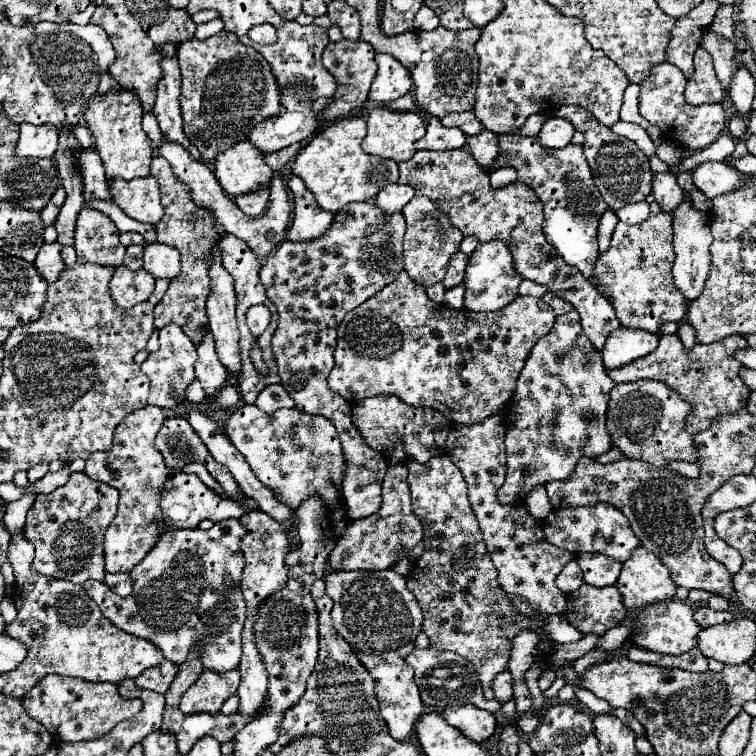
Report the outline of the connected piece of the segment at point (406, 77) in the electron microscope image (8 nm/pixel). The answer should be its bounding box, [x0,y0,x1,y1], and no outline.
[368,53,412,103]

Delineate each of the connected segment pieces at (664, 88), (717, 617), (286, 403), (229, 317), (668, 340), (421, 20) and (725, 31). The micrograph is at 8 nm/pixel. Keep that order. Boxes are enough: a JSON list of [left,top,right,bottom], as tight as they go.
[[640,63,726,151],[694,607,734,627],[254,385,294,411],[206,245,242,377],[608,335,750,435],[414,5,440,31],[710,17,734,39]]

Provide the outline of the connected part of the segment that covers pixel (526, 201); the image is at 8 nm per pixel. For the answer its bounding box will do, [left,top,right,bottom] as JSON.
[400,151,620,351]

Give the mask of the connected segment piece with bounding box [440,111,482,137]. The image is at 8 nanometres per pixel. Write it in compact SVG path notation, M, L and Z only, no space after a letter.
M464 111L464 113L448 113L440 119L440 123L444 127L458 127L462 129L468 137L470 135L476 135L482 131L482 125L480 121L476 121L476 115L472 111Z

